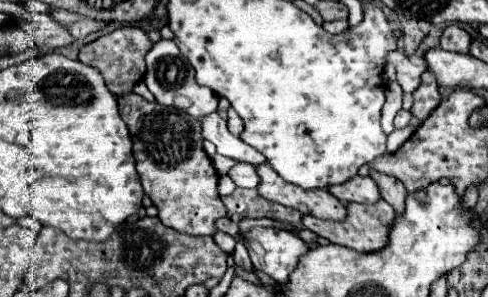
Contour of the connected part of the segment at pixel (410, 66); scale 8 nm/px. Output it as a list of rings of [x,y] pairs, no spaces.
[[[395,51],[389,59],[389,63],[393,63],[397,67],[397,83],[401,85],[401,89],[405,93],[413,93],[419,85],[421,85],[421,75],[427,71],[425,63],[415,65],[405,53]]]

